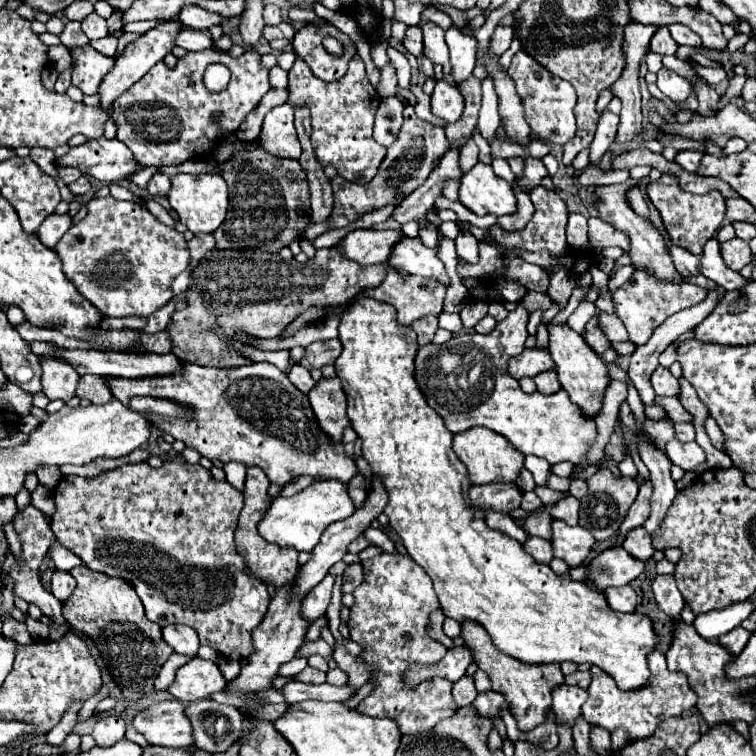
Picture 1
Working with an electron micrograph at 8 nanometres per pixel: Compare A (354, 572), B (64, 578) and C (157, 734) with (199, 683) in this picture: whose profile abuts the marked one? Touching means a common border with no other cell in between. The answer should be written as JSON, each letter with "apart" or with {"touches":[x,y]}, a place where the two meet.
{"A":"apart","B":"apart","C":{"touches":[179,700]}}

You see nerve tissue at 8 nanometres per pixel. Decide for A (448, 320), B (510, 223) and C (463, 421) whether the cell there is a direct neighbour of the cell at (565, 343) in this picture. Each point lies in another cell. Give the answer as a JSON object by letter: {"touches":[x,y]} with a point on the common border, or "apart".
{"A":"apart","B":"apart","C":{"touches":[576,405]}}

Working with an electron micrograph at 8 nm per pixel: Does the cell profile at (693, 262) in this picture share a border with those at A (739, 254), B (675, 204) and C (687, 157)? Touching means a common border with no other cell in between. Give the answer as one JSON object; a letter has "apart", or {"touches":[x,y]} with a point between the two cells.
{"A":"apart","B":{"touches":[687,249]},"C":"apart"}

